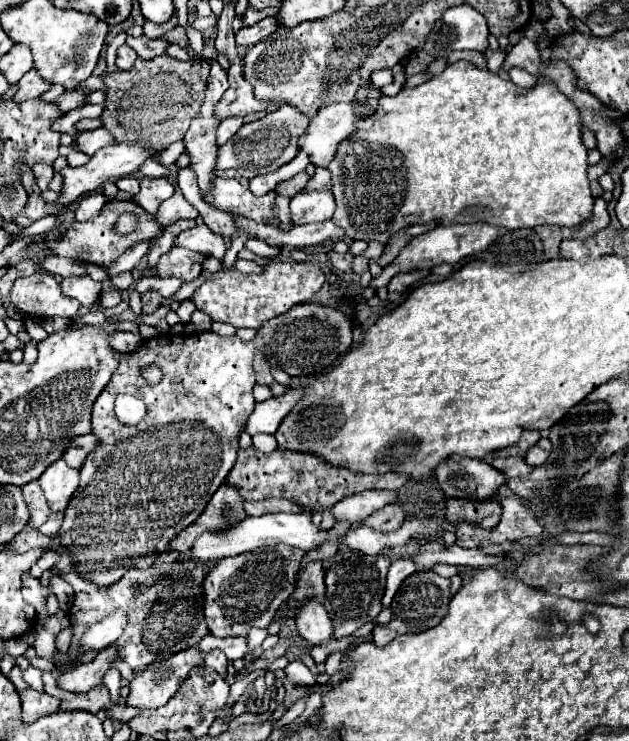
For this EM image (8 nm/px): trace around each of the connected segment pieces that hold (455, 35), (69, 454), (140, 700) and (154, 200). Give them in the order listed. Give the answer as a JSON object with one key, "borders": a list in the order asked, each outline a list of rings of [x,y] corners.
{"borders":[[[[454,5],[426,35],[422,51],[434,57],[446,57],[456,49],[488,49],[486,19],[470,5]]],[[[88,433],[88,435],[80,435],[76,439],[70,441],[66,453],[64,453],[64,461],[70,465],[70,467],[76,467],[80,469],[82,463],[86,461],[86,457],[90,453],[94,453],[98,449],[98,437],[94,433]]],[[[198,647],[184,649],[166,661],[156,661],[148,665],[130,685],[130,695],[126,699],[132,707],[156,709],[168,703],[170,697],[180,689],[180,685],[188,679],[190,671],[202,665],[202,651]]],[[[144,177],[140,181],[140,191],[134,195],[134,201],[144,207],[148,213],[156,213],[160,209],[160,205],[170,199],[174,195],[174,187],[168,179],[160,177],[160,179],[150,179]]]]}

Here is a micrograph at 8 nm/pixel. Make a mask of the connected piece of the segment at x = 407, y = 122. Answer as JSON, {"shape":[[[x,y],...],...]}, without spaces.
{"shape":[[[456,61],[448,65],[438,77],[414,87],[414,89],[402,89],[394,97],[380,97],[378,109],[372,117],[366,117],[362,125],[358,125],[358,133],[354,137],[348,137],[338,147],[338,153],[334,161],[328,165],[332,173],[332,193],[336,197],[336,213],[332,221],[346,231],[352,239],[364,239],[364,241],[378,241],[386,243],[394,231],[414,225],[414,223],[426,223],[430,219],[438,221],[472,221],[472,217],[464,219],[458,217],[466,207],[482,205],[492,211],[480,211],[480,219],[484,221],[504,221],[502,227],[508,229],[520,229],[520,227],[536,227],[536,225],[560,225],[560,227],[572,227],[582,221],[586,221],[592,215],[594,197],[590,193],[590,181],[588,181],[588,149],[582,143],[582,115],[578,107],[558,89],[554,81],[550,83],[536,83],[530,89],[520,89],[510,79],[500,79],[498,73],[492,73],[488,69],[480,69],[470,61]]]}

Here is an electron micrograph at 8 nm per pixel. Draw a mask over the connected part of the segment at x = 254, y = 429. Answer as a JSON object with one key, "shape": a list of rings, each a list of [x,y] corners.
{"shape":[[[290,387],[282,397],[272,397],[268,401],[256,403],[252,415],[248,417],[246,433],[250,433],[250,435],[276,433],[282,419],[292,411],[292,407],[302,399],[302,395],[304,395],[302,387],[296,387],[296,389]]]}

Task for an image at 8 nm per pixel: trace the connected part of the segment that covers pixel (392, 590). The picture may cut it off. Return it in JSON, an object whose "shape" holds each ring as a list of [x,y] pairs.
{"shape":[[[398,557],[396,561],[392,561],[387,578],[384,597],[382,598],[382,607],[390,607],[393,598],[396,595],[396,589],[400,587],[400,581],[406,579],[406,575],[412,575],[416,571],[414,561],[410,557]]]}

